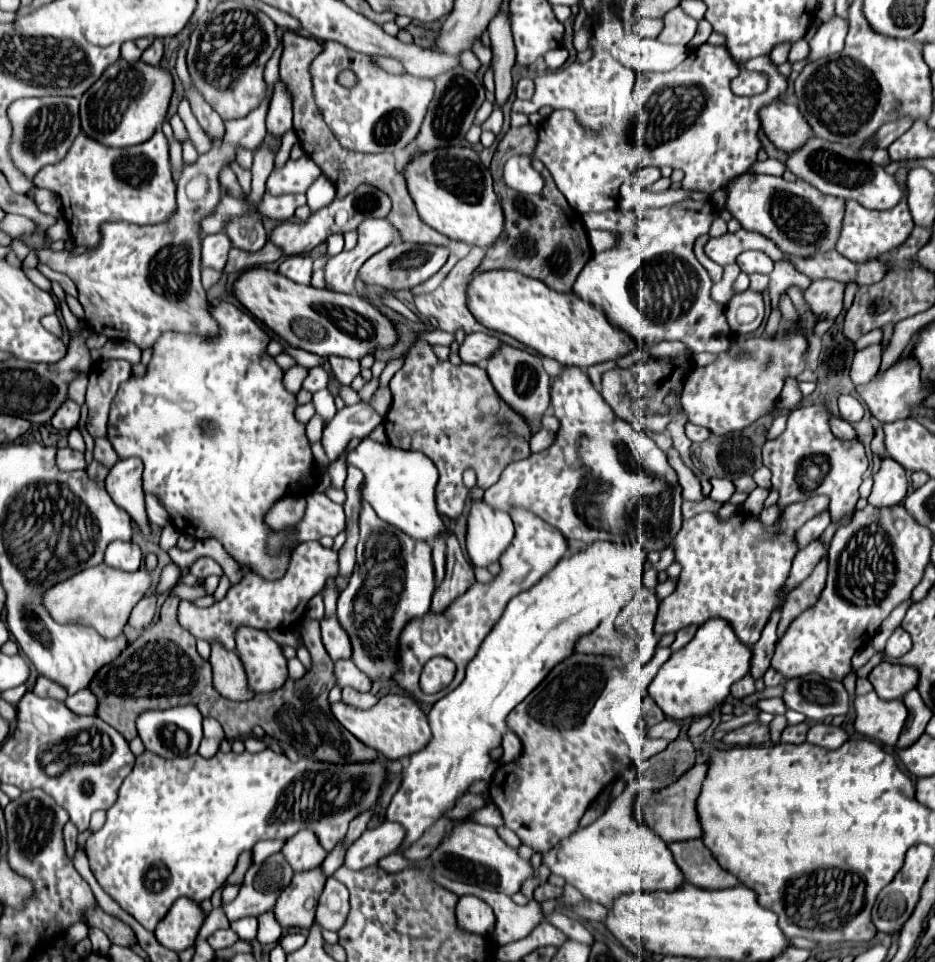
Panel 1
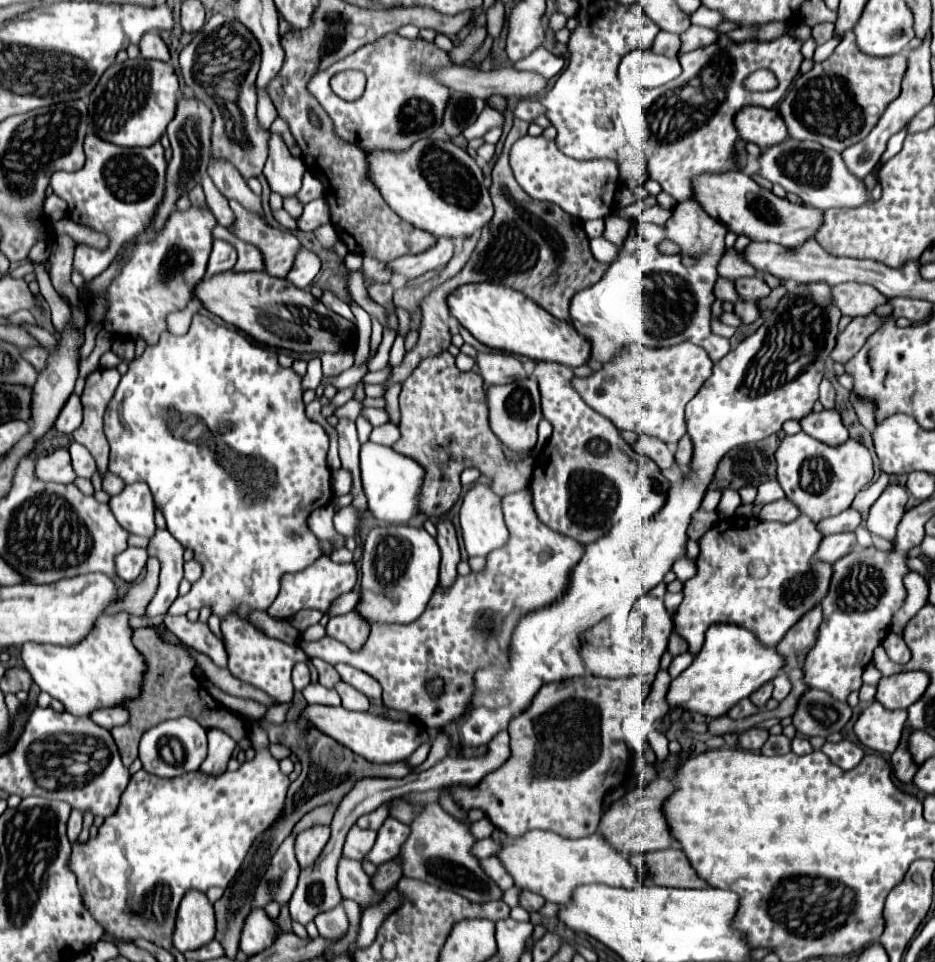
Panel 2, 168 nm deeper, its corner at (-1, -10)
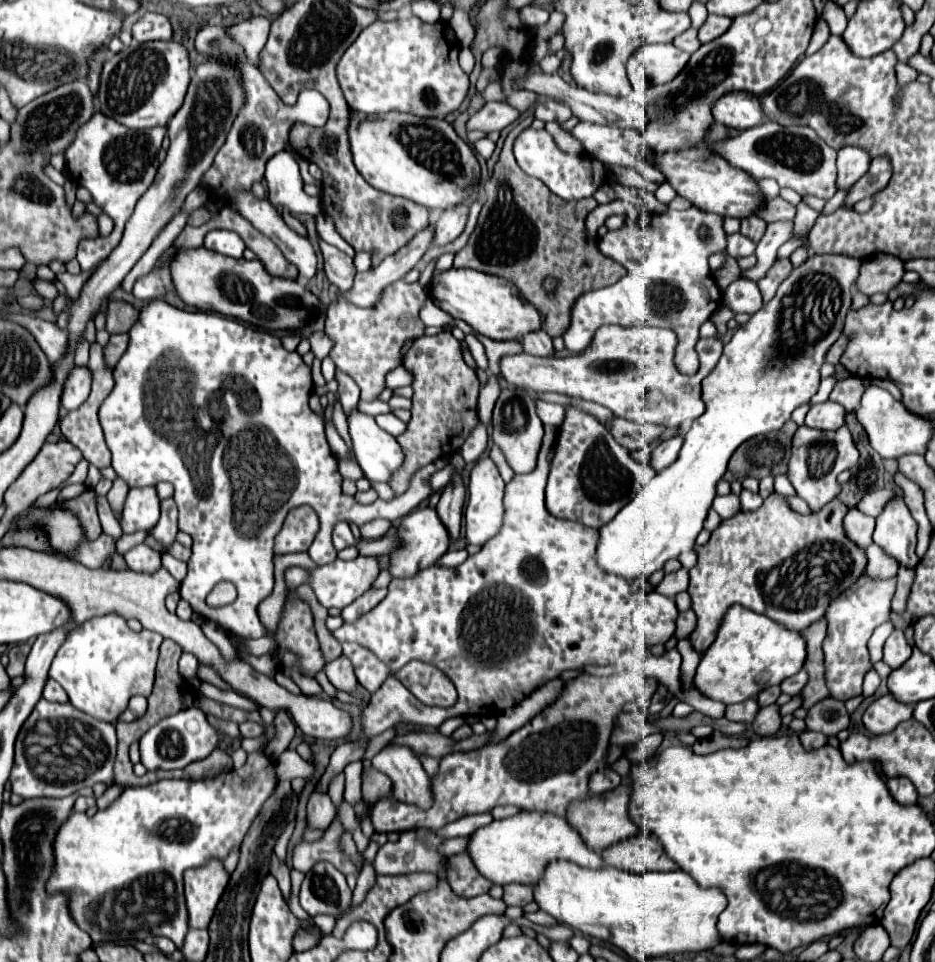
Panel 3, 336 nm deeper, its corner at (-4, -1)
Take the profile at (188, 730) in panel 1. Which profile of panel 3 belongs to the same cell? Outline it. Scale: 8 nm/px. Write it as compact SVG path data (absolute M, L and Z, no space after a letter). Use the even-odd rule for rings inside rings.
M198 707L182 709L172 717L164 717L160 723L150 727L140 739L142 763L148 771L154 769L184 769L192 761L206 759L216 749L216 731L208 723L206 713Z

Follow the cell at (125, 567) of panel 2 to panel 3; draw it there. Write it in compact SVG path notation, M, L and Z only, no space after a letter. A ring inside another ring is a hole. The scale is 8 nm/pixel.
M140 543L132 547L128 553L124 553L124 559L132 571L142 571L142 573L152 573L160 567L160 553L146 543Z

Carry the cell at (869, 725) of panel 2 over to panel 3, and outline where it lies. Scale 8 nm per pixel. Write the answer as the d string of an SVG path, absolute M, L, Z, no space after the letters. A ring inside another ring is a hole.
M890 693L884 697L878 697L866 711L864 711L864 727L872 733L872 735L886 735L892 733L892 729L896 729L896 725L900 725L902 721L912 717L914 707L896 701Z

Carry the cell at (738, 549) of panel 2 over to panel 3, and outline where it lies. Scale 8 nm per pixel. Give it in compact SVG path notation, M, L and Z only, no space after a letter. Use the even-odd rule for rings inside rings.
M772 493L764 505L756 511L740 511L736 517L724 519L714 531L710 541L704 547L698 547L698 563L690 569L690 587L692 611L698 617L698 625L690 635L690 643L698 653L704 653L716 637L716 625L720 623L724 611L740 603L746 609L764 613L772 621L784 623L786 629L804 631L808 625L824 617L824 611L832 597L850 587L866 567L864 551L860 551L850 539L846 539L842 529L842 517L848 513L848 507L834 499L822 507L820 513L798 515L786 503L782 495Z

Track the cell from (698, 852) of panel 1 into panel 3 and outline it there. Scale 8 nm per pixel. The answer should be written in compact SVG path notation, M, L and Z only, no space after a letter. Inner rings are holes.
M640 833L636 837L630 837L626 841L620 841L618 845L612 845L602 851L602 857L608 865L618 867L622 871L676 871L680 869L668 855L664 853L664 847L658 843L656 837Z

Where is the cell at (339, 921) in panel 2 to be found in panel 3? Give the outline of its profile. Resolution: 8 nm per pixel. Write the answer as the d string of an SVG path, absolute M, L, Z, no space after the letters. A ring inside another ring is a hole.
M316 915L314 923L328 935L328 933L332 933L332 929L336 925L336 917L332 917L332 915Z

